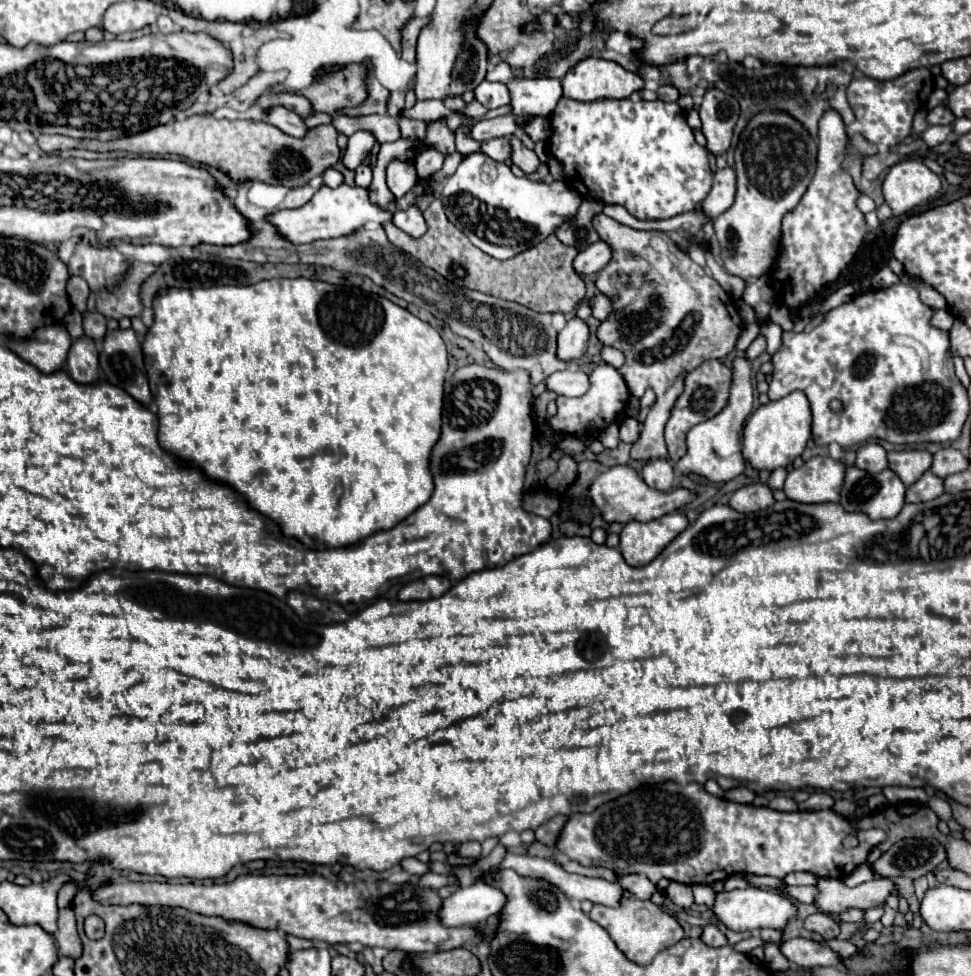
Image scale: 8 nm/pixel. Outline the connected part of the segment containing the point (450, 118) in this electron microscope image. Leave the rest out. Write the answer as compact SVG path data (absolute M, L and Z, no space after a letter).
M448 114L446 118L442 118L444 122L446 122L446 126L450 128L450 130L456 130L458 126L462 126L462 124L468 124L472 118L470 116L462 116L462 114Z

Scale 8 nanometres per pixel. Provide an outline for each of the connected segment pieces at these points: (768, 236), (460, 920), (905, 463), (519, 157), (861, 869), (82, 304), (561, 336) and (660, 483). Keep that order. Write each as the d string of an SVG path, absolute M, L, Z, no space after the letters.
M760 112L744 128L734 158L736 158L734 170L738 176L736 200L724 214L720 214L714 220L714 230L720 244L718 252L720 264L726 268L728 274L748 282L750 278L766 276L776 262L778 242L780 242L780 220L800 202L816 170L816 140L808 132L804 132L802 124L796 124L792 116L784 116L780 112Z
M478 880L468 888L458 888L454 894L442 900L438 920L446 928L474 926L498 914L502 906L504 894L498 888L492 888L490 884Z
M926 450L888 452L888 468L906 484L914 484L932 464L932 454Z
M510 134L508 136L508 142L510 142L510 148L512 148L512 156L510 158L512 158L512 162L520 170L524 170L526 174L530 174L530 172L534 172L540 166L540 160L538 160L536 152L534 150L528 150L516 134Z
M860 864L852 874L848 874L848 876L844 878L844 884L856 886L856 884L862 884L864 880L870 880L870 876L874 876L874 874L872 874L872 870L868 868L868 864Z
M72 276L70 282L68 282L68 296L70 296L70 304L78 312L84 312L86 310L86 300L90 296L90 288L88 288L86 280L78 278L78 276Z
M570 318L562 332L558 332L556 356L564 362L580 360L588 346L588 326L580 318Z
M668 460L646 462L642 468L642 478L650 488L660 490L660 492L670 492L672 484L674 484L672 464Z

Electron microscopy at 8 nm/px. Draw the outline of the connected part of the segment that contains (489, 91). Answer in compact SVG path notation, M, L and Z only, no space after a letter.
M482 82L476 90L476 100L482 102L488 110L494 110L494 108L500 108L500 106L506 106L510 104L510 92L508 92L508 86L506 84L500 84L500 82Z

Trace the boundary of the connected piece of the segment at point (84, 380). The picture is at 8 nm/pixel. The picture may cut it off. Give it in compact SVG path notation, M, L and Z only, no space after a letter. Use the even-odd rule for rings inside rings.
M80 338L72 342L66 360L66 372L78 384L96 384L98 372L98 344L90 338Z

